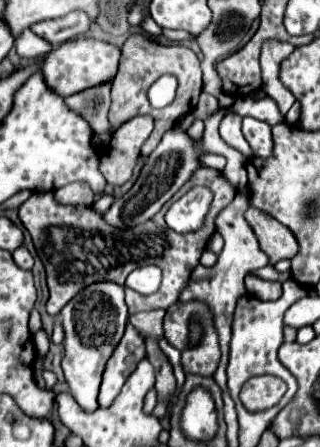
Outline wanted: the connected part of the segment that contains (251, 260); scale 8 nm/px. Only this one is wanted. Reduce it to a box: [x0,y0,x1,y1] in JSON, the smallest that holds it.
[180,187,266,409]

